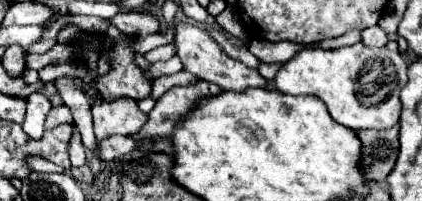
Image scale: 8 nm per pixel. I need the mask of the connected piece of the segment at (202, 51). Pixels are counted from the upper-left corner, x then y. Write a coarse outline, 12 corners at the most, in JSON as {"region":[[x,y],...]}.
{"region":[[177,23],[185,71],[223,91],[271,89],[205,29]]}

